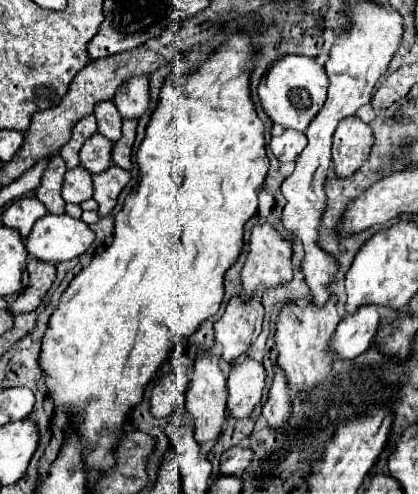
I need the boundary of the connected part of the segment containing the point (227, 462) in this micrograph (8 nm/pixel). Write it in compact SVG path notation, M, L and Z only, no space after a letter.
M230 447L220 457L220 473L222 475L240 475L246 471L246 467L252 461L252 449L250 447Z

